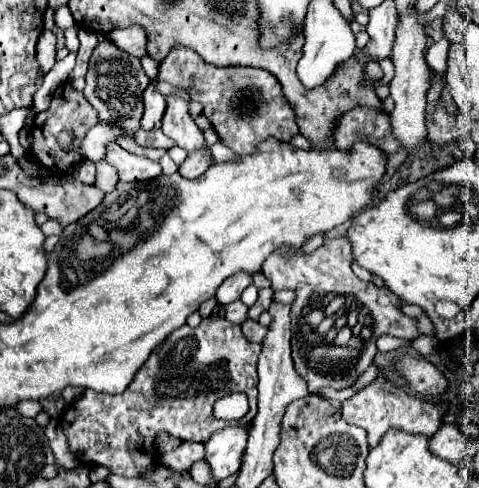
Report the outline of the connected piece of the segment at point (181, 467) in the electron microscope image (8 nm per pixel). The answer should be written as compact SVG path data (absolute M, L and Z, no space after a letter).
M183 442L177 450L163 454L163 464L177 470L177 472L189 472L191 466L199 460L203 460L205 448L199 442Z

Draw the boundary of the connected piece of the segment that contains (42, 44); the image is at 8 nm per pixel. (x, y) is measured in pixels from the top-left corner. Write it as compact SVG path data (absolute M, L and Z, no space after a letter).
M43 32L37 40L37 62L43 74L47 74L55 66L55 42L57 40L53 32Z

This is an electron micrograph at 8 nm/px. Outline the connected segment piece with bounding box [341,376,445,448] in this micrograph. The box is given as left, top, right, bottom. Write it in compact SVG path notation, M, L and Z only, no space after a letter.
M379 376L375 382L361 388L359 392L355 392L355 396L351 396L349 400L343 400L341 414L343 414L345 422L365 428L367 430L367 444L369 444L369 448L375 448L391 428L401 430L401 432L409 432L409 434L431 436L433 432L437 432L441 428L441 418L445 414L445 408L439 404L433 404L429 400L409 396L405 390L397 388L395 384L391 384Z

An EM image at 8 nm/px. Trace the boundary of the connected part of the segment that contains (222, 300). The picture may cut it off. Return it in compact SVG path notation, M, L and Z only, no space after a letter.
M237 272L233 276L229 276L219 288L217 288L217 300L219 304L229 304L233 300L239 300L241 292L245 290L245 286L249 286L253 280L251 280L251 274L249 272Z

